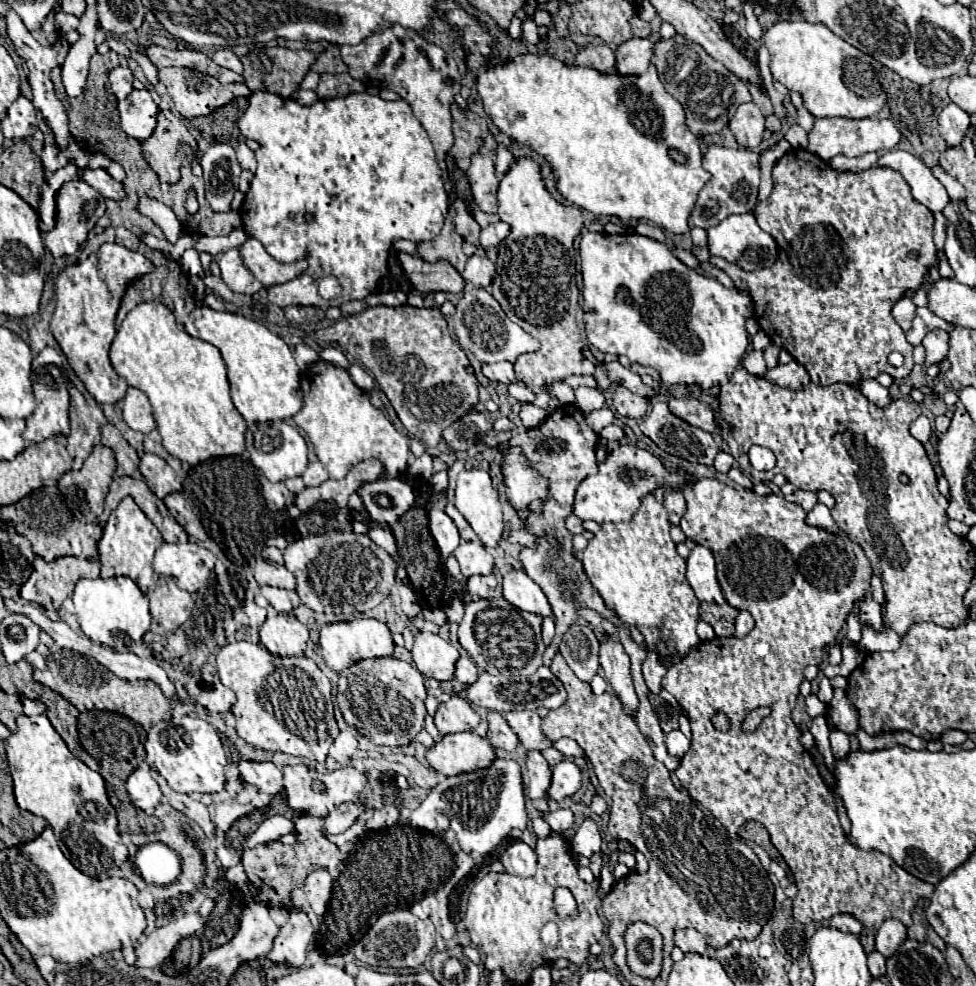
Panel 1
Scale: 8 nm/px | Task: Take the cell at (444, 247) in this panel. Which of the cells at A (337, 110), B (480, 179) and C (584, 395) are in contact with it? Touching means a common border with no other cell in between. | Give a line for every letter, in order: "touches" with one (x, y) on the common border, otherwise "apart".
A: touches (438, 233)
B: apart
C: apart

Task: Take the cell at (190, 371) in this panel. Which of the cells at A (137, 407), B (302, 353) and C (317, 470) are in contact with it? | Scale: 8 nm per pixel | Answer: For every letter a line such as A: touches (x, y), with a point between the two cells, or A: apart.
A: touches (148, 402)
B: apart
C: apart

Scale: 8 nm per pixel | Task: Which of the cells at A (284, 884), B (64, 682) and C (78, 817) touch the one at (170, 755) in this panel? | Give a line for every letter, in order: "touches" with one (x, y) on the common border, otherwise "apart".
A: apart
B: touches (163, 720)
C: apart

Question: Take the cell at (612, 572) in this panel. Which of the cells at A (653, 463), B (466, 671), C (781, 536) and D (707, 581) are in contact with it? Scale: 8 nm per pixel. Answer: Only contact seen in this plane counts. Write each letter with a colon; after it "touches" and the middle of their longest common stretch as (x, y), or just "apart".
A: touches (632, 515)
B: apart
C: touches (690, 650)
D: touches (689, 584)

